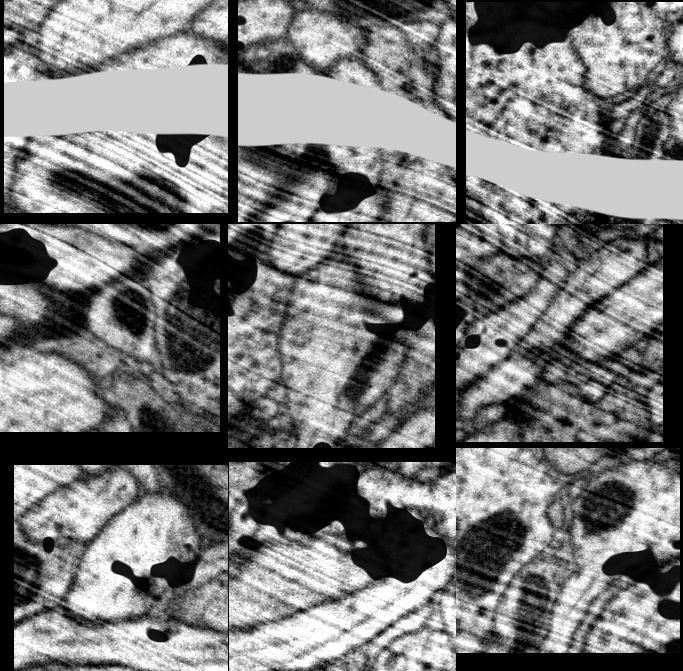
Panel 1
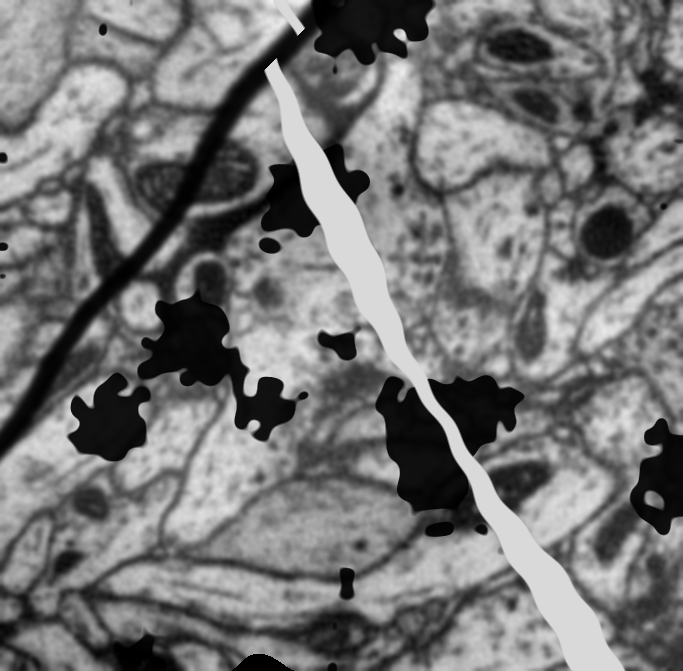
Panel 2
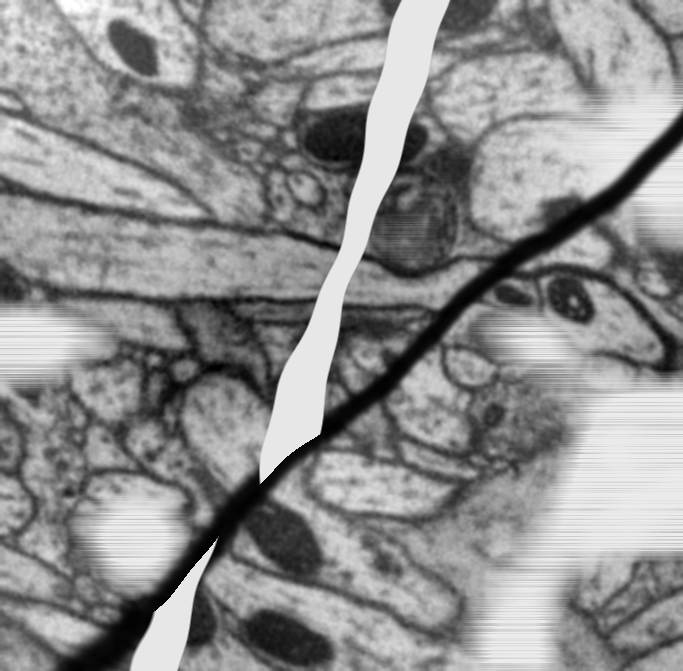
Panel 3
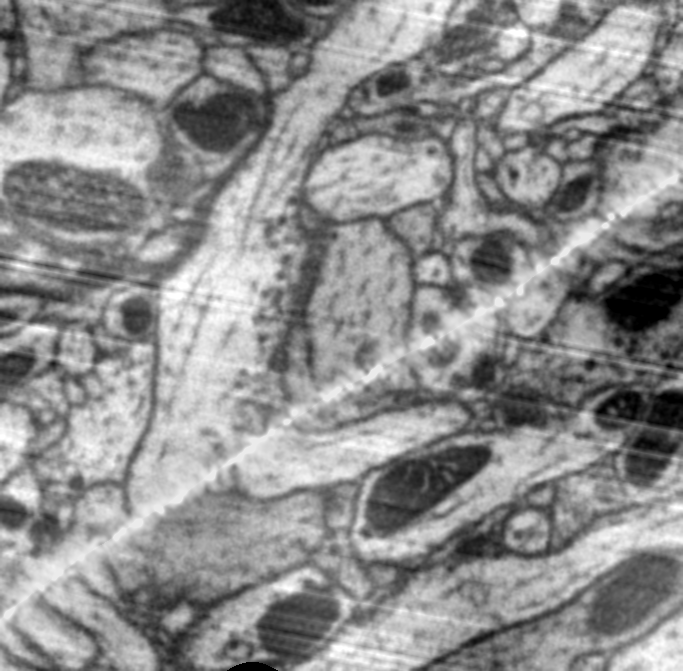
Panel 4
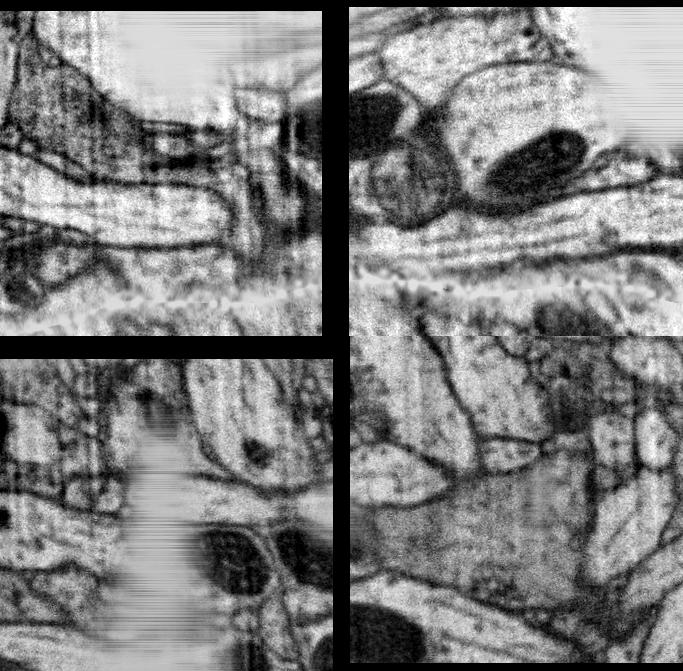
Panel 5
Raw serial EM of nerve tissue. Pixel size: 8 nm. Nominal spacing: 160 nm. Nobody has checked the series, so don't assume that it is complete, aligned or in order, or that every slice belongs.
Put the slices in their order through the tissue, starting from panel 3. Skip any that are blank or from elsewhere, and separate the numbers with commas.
3, 5, 4, 2, 1

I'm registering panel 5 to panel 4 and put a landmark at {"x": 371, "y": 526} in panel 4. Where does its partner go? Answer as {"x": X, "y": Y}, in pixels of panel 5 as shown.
{"x": 272, "y": 589}

